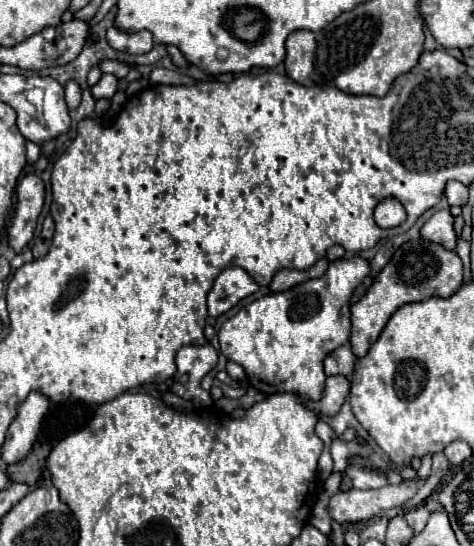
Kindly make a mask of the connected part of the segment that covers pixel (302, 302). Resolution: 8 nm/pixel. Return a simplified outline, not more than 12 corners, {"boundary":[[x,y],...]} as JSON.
{"boundary":[[360,256],[246,304],[220,352],[264,394],[320,400]]}

